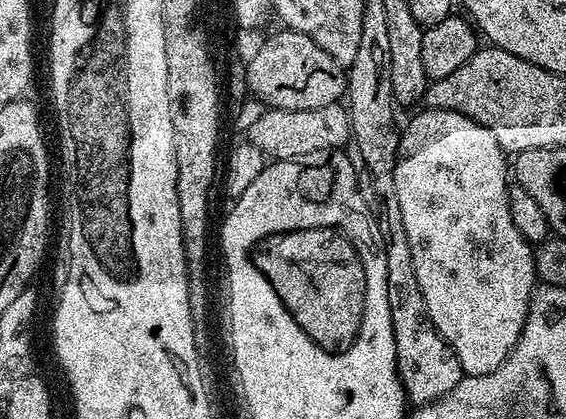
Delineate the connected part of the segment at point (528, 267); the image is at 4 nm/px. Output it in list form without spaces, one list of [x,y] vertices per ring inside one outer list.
[[[423,109],[420,115],[411,119],[411,124],[402,128],[399,137],[399,156],[395,166],[395,184],[397,185],[397,205],[401,209],[401,221],[405,225],[405,237],[409,237],[409,249],[413,249],[413,269],[417,273],[417,285],[421,285],[421,297],[425,297],[425,309],[441,337],[457,353],[457,361],[461,361],[464,376],[493,373],[493,369],[506,363],[512,349],[521,337],[521,329],[527,320],[527,310],[531,304],[531,292],[537,286],[535,274],[535,252],[521,233],[517,233],[517,225],[513,225],[513,217],[509,217],[509,159],[503,147],[485,129],[485,125],[477,125],[469,117],[456,111],[437,111]]]

